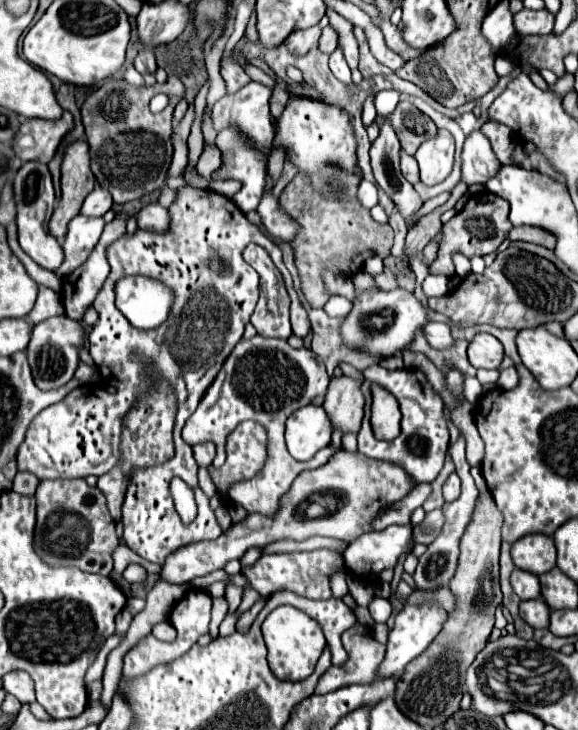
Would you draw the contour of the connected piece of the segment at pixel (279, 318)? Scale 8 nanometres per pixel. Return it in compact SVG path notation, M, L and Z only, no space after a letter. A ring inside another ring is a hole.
M256 244L244 250L244 260L260 274L260 300L250 322L262 336L288 338L292 334L290 312L278 296L278 272L274 264L266 262L266 250Z

